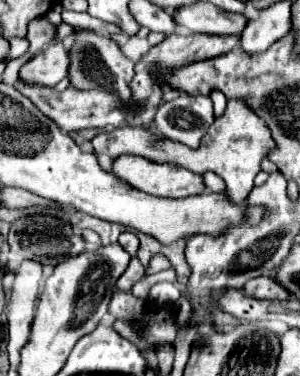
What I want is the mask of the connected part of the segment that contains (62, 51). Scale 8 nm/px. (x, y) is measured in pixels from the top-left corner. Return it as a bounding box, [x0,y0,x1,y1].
[19,42,69,86]

